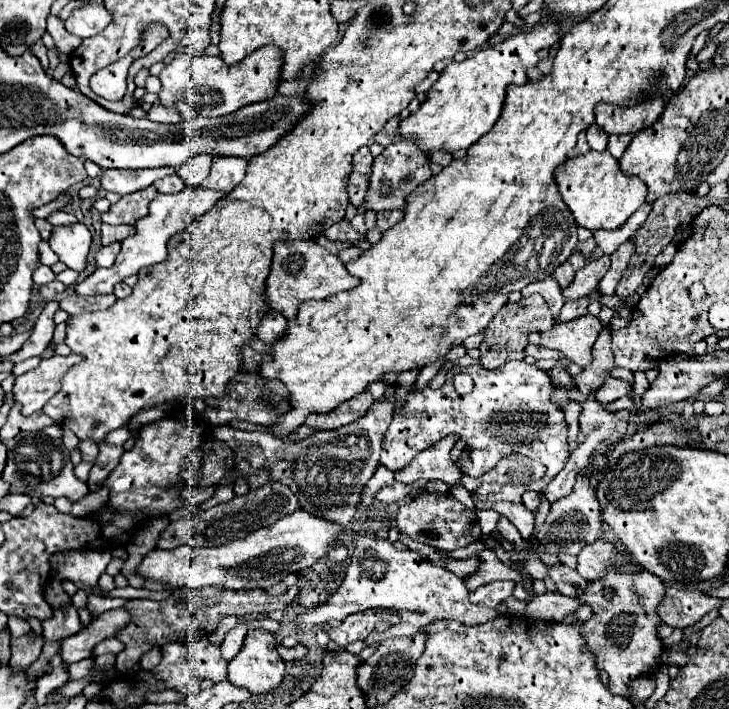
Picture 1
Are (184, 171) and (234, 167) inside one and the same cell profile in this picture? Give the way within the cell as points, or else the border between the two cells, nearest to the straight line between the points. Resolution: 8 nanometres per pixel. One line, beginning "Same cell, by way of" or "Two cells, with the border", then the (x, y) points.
Two cells, with the border (200, 187), (202, 181), (204, 179), (207, 179), (213, 160), (216, 158), (216, 156)

